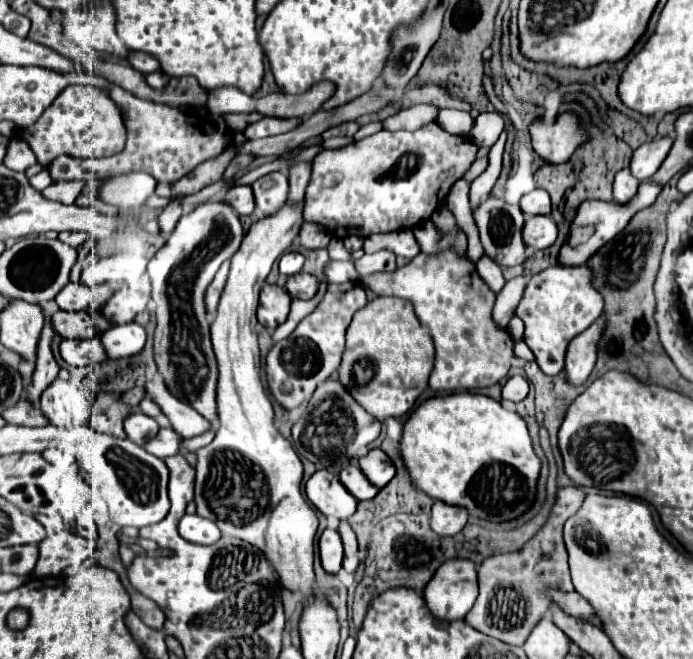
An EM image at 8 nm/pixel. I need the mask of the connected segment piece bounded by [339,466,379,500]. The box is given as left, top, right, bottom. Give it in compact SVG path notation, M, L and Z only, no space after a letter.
M345 466L339 474L343 486L357 498L357 500L371 500L379 490L365 478L361 468L357 466Z

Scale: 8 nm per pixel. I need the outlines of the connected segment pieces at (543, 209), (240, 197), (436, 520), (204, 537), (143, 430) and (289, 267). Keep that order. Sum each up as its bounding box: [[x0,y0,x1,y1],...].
[[521,188,551,216],[223,186,255,216],[431,500,467,536],[179,514,221,544],[125,412,159,444],[279,252,305,276]]

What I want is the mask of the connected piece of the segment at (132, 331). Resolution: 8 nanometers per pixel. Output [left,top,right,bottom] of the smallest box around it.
[101,322,145,358]

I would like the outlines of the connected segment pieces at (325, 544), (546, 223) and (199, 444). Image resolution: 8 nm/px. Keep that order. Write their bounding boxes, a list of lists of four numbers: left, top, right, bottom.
[[319,528,343,574],[521,216,557,250],[189,430,215,452]]

